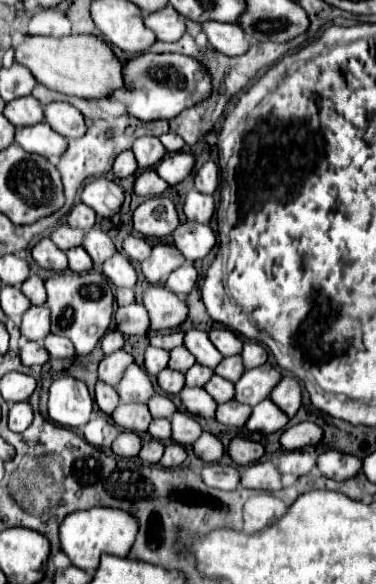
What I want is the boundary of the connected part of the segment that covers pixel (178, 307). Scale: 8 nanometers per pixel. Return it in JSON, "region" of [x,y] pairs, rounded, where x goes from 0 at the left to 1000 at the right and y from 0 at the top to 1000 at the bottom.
{"region":[[[396,488],[380,498],[380,522],[396,536],[407,567],[465,563],[497,546],[497,519],[428,488]]]}

